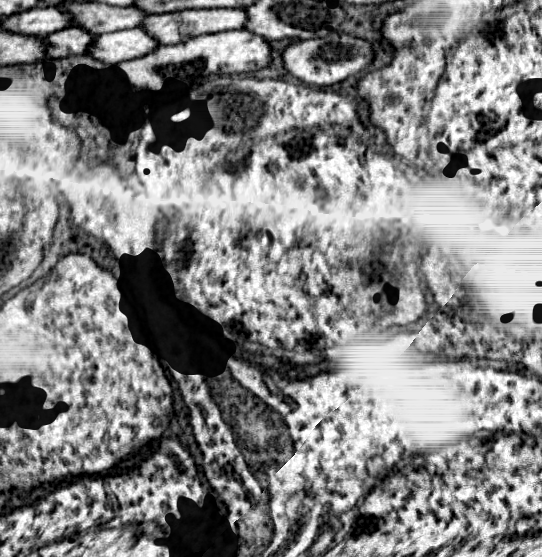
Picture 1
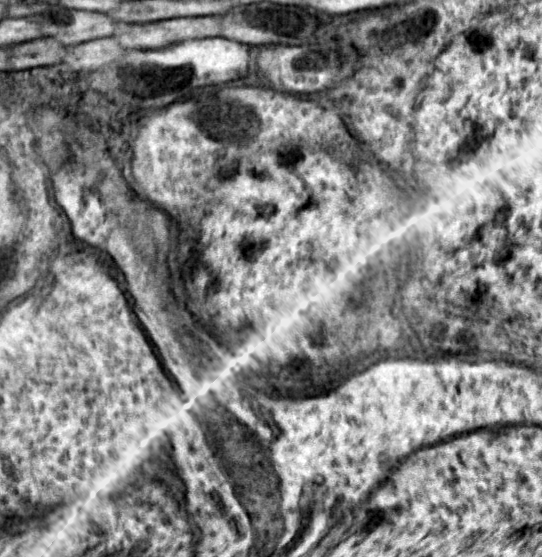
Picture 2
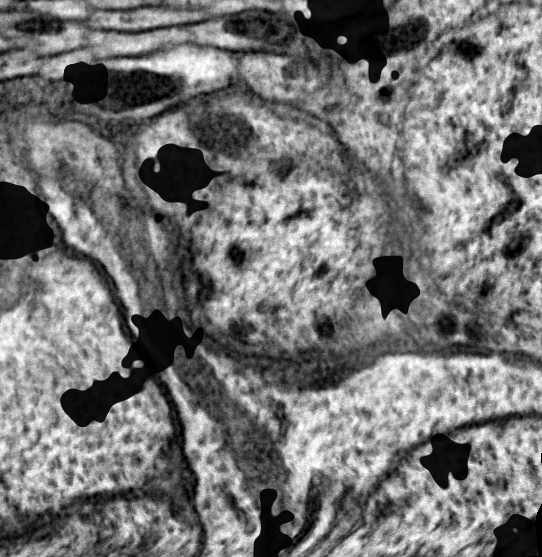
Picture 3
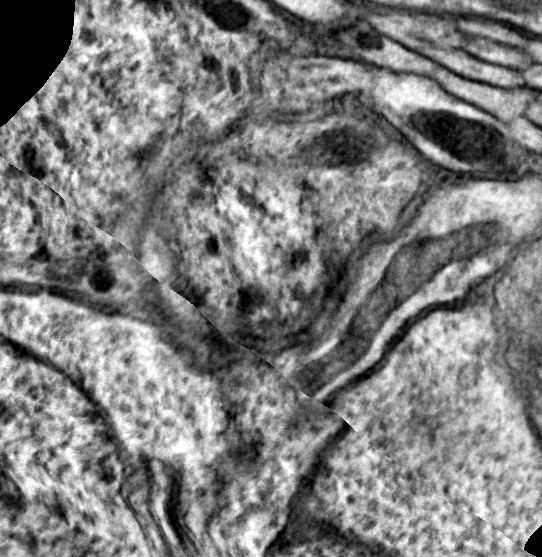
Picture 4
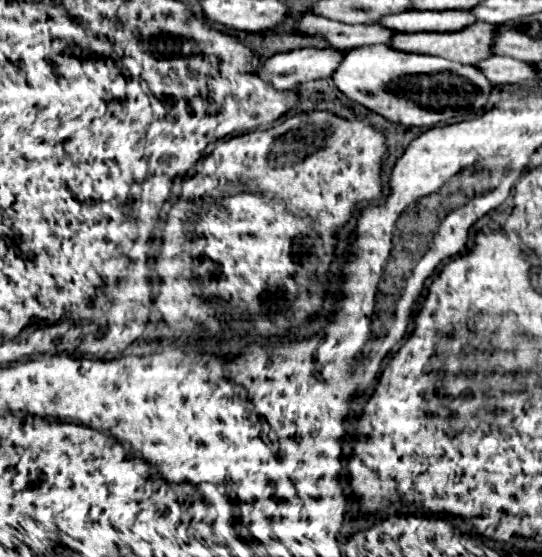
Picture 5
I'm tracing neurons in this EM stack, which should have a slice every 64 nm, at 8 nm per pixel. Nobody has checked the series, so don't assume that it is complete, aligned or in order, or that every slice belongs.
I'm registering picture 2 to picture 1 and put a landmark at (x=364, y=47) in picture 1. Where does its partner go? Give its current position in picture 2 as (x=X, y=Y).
(x=351, y=54)

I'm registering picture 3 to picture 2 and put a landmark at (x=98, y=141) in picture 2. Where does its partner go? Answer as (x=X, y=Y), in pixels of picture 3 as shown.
(x=89, y=149)

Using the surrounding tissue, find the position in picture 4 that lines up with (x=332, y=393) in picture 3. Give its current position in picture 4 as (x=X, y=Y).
(x=188, y=377)

